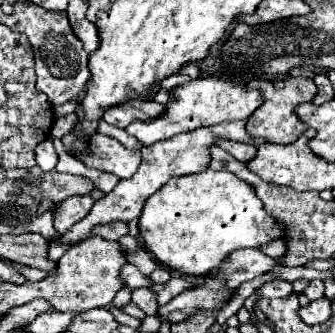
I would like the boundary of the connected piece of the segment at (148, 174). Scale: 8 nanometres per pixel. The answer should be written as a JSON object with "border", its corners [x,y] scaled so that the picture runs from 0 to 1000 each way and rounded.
{"border":[[[693,360],[693,366],[621,378],[621,384],[585,384],[585,390],[555,396],[555,402],[525,402],[525,408],[513,408],[501,420],[466,426],[466,438],[424,444],[424,486],[418,486],[406,523],[394,535],[382,535],[382,541],[358,541],[328,583],[316,583],[316,589],[304,589],[299,601],[281,607],[281,619],[275,619],[275,631],[269,631],[269,643],[257,655],[227,667],[227,679],[215,679],[215,691],[203,691],[197,703],[179,703],[179,709],[143,721],[143,733],[155,733],[155,727],[167,727],[167,733],[233,733],[233,727],[251,727],[257,715],[269,715],[275,691],[287,679],[299,679],[299,673],[328,673],[328,667],[346,667],[346,661],[388,667],[388,661],[412,655],[436,595],[454,589],[466,571],[478,571],[507,535],[615,511],[615,498],[621,498],[621,444],[639,432],[639,408],[687,414],[687,420],[704,420],[704,426],[752,426],[758,438],[776,438],[788,420],[746,414],[728,378],[734,378],[728,360]]]}

